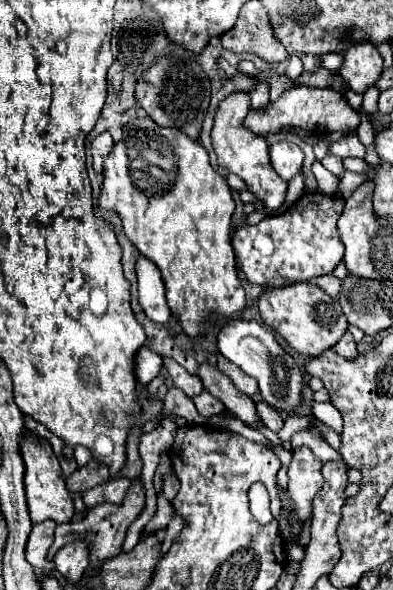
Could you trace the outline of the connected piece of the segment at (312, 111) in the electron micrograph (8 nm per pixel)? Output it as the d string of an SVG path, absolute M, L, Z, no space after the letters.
M295 84L291 88L287 88L281 98L275 104L269 104L269 108L265 112L257 112L251 110L249 116L245 118L245 126L261 136L279 132L281 126L301 126L309 132L343 132L343 130L353 130L361 124L359 114L347 104L347 100L329 90L329 88L313 88L313 86L303 86L303 84Z

